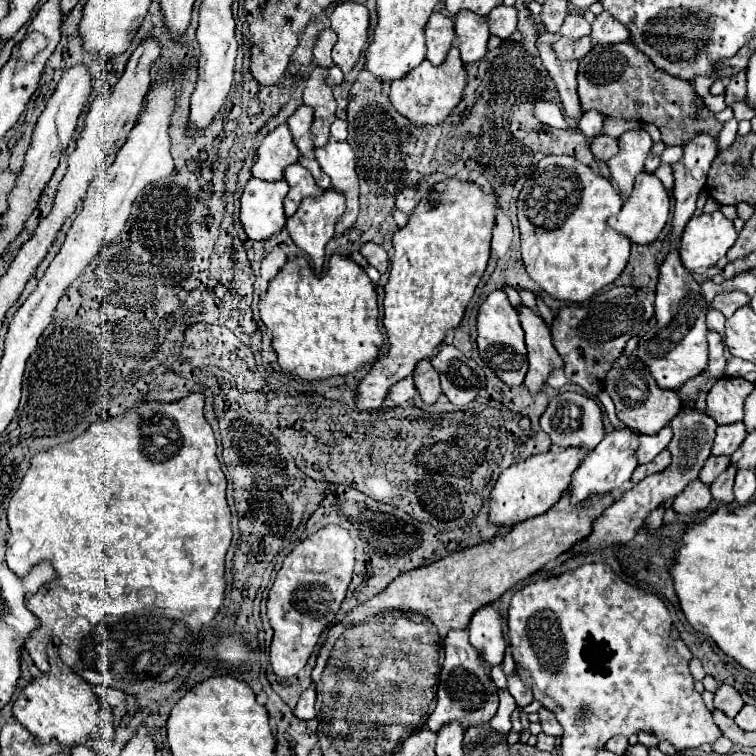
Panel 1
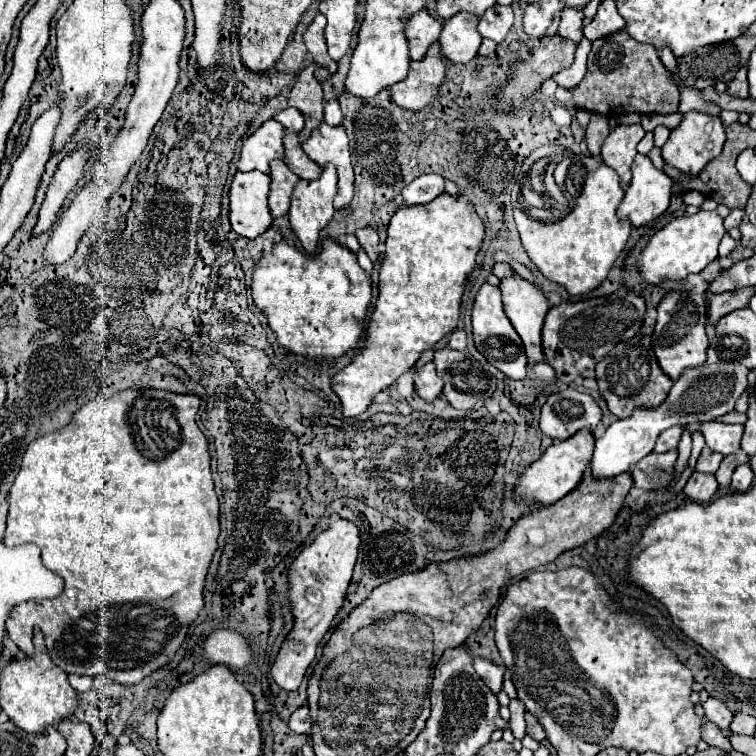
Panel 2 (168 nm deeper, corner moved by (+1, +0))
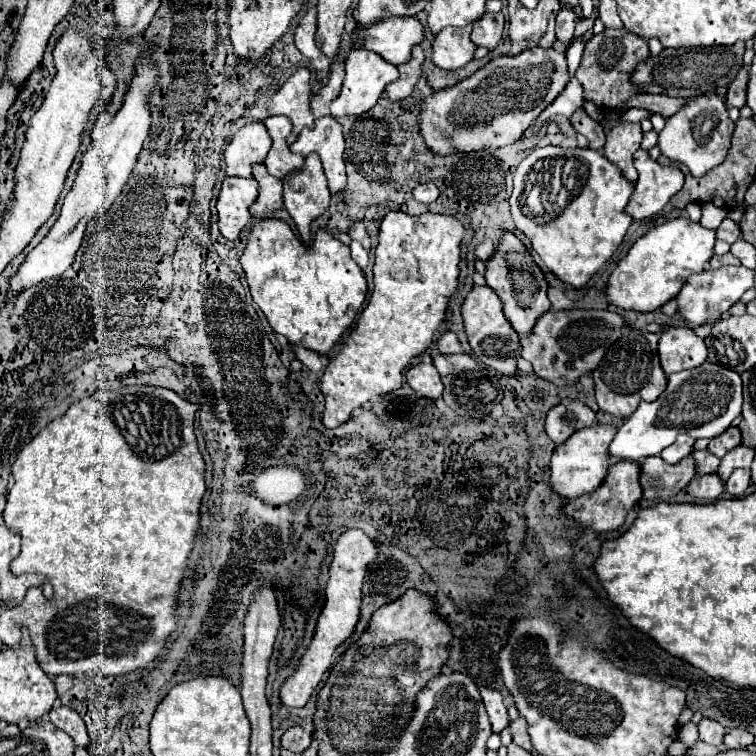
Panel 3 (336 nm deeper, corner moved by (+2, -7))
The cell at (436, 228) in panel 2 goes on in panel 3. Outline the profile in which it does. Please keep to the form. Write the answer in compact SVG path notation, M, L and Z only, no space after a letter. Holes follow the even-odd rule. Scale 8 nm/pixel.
M388 212L380 224L376 262L374 262L374 292L368 306L362 310L356 328L348 336L344 348L328 364L320 390L324 394L326 410L322 422L326 428L336 428L344 424L350 414L364 406L372 396L392 392L402 386L402 370L410 366L410 360L422 354L434 344L436 332L446 320L446 306L450 296L458 288L460 274L460 244L466 234L466 228L460 220L446 214L426 212L422 216L410 216L406 212Z

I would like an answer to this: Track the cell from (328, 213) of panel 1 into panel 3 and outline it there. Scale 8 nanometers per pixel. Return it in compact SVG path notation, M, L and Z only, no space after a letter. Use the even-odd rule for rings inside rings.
M318 154L306 158L302 170L284 178L284 208L292 216L304 242L310 240L310 226L330 206L330 192Z

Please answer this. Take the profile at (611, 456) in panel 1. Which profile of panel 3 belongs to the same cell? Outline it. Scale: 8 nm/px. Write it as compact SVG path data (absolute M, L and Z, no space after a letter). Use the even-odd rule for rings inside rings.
M704 362L698 368L668 376L668 388L654 402L642 402L636 412L618 428L608 452L614 460L642 462L648 456L658 456L670 446L680 432L692 438L714 438L726 432L742 412L742 380L740 374L718 364Z

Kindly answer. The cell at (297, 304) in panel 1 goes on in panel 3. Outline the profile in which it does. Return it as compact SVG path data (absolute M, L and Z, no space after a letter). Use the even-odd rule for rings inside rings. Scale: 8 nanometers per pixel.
M262 220L254 224L248 234L248 246L240 258L240 264L246 274L246 282L250 286L250 294L254 302L260 306L264 316L268 318L272 330L276 334L286 336L286 340L294 346L304 346L318 354L328 354L338 340L350 330L356 320L362 302L366 300L366 278L358 264L350 258L350 248L336 240L330 232L318 230L316 240L312 240L306 248L302 240L296 238L292 228L282 220Z

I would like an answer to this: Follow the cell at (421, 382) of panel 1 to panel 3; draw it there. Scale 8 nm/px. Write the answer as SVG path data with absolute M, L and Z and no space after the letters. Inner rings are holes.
M420 362L420 364L410 366L410 370L406 372L406 382L412 386L414 392L418 392L420 396L430 398L430 400L440 398L442 390L444 390L438 370L430 362L428 364Z

